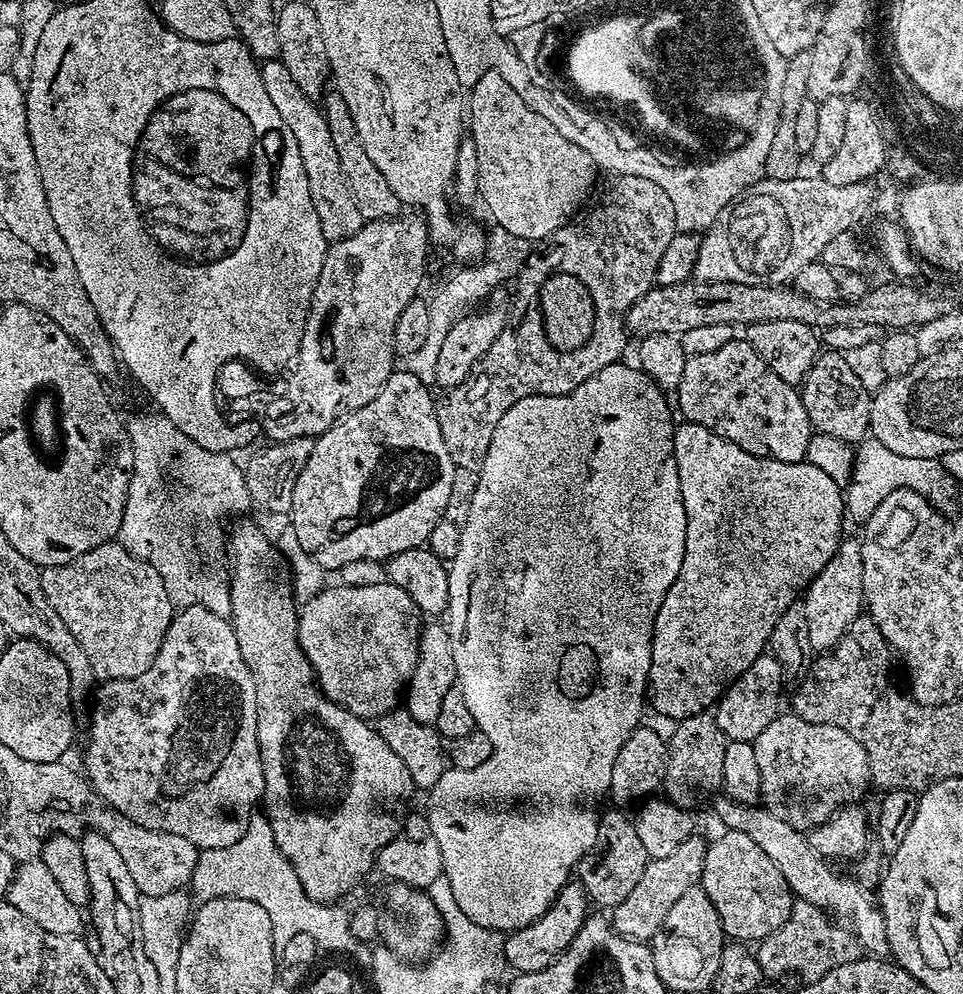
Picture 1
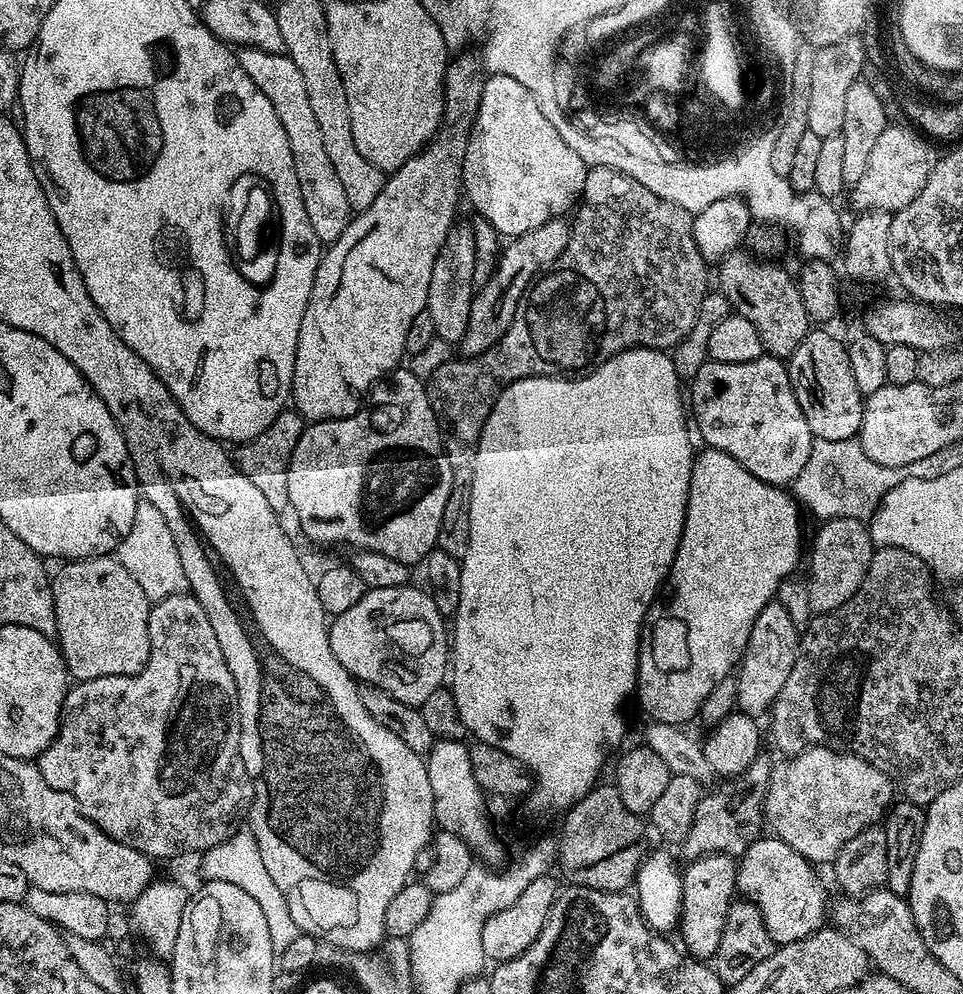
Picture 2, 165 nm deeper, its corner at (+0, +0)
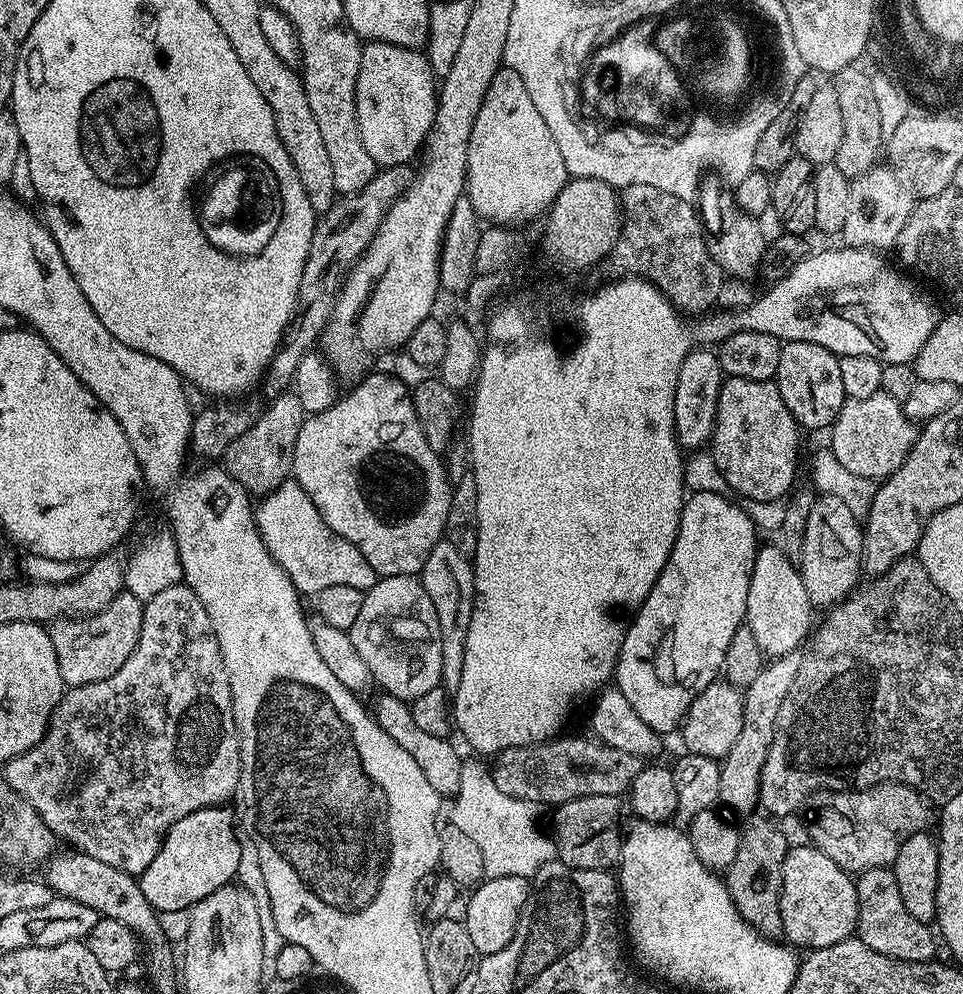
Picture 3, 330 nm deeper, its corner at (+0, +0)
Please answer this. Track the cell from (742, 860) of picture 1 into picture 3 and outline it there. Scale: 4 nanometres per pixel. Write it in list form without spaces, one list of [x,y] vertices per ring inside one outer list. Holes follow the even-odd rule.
[[[815,846],[793,847],[784,860],[780,891],[783,939],[800,950],[825,948],[847,940],[856,931],[860,903],[855,879]]]

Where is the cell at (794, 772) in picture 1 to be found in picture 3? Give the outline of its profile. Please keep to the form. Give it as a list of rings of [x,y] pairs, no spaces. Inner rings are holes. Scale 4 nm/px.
[[[878,784],[851,794],[836,794],[831,799],[832,804],[822,805],[812,824],[811,843],[849,874],[891,866],[898,858],[902,842],[929,827],[925,797],[906,784]]]

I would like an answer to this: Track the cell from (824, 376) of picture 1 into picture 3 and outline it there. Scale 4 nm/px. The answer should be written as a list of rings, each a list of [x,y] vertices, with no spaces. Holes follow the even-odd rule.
[[[790,340],[781,343],[774,383],[782,394],[782,402],[786,402],[797,425],[804,430],[831,429],[846,399],[842,386],[840,357],[835,352],[826,350],[826,346],[818,346],[814,342]]]

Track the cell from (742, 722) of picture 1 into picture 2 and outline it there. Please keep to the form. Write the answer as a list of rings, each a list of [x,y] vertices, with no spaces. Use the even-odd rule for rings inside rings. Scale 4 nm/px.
[[[777,602],[767,604],[758,614],[754,622],[754,630],[750,630],[750,638],[746,642],[746,650],[740,658],[738,671],[735,673],[738,686],[737,709],[747,716],[763,717],[771,709],[778,698],[782,685],[790,669],[794,667],[794,658],[800,645],[800,632],[791,621],[785,606]]]

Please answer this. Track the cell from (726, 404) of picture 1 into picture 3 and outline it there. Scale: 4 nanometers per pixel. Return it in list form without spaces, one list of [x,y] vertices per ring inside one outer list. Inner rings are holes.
[[[727,377],[718,396],[716,429],[710,451],[722,470],[724,481],[744,500],[784,500],[796,480],[796,455],[800,452],[801,429],[772,380]]]

